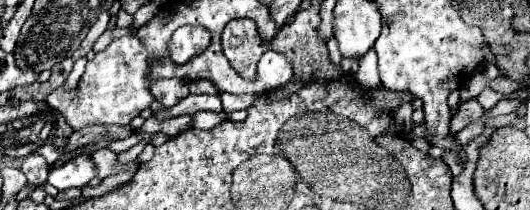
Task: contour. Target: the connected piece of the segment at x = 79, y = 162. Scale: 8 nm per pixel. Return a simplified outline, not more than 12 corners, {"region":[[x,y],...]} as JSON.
{"region":[[91,155],[51,169],[47,183],[63,191],[97,175]]}

